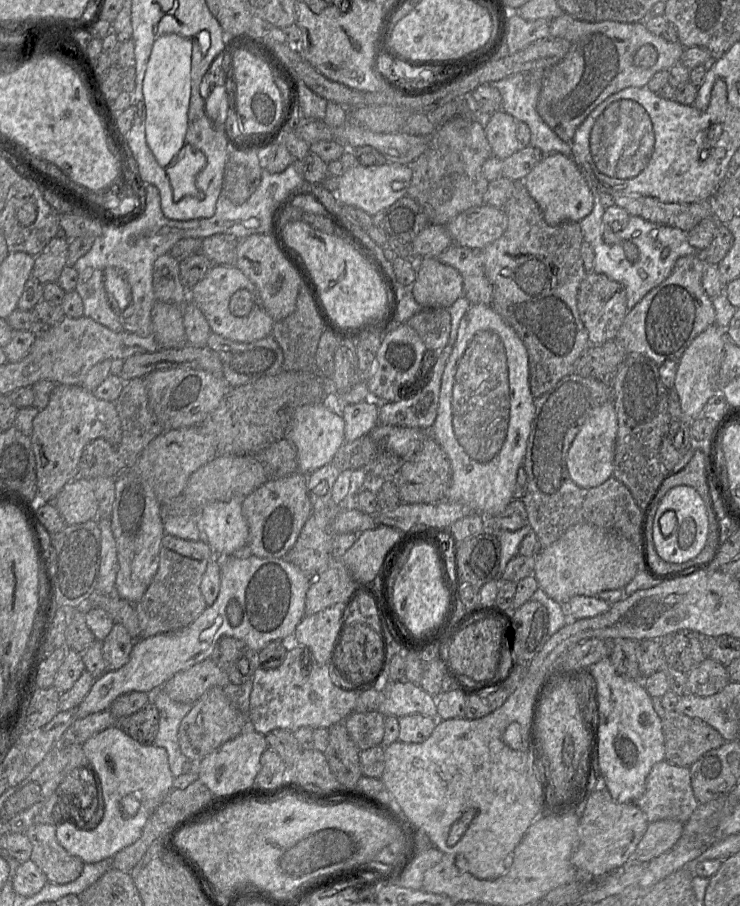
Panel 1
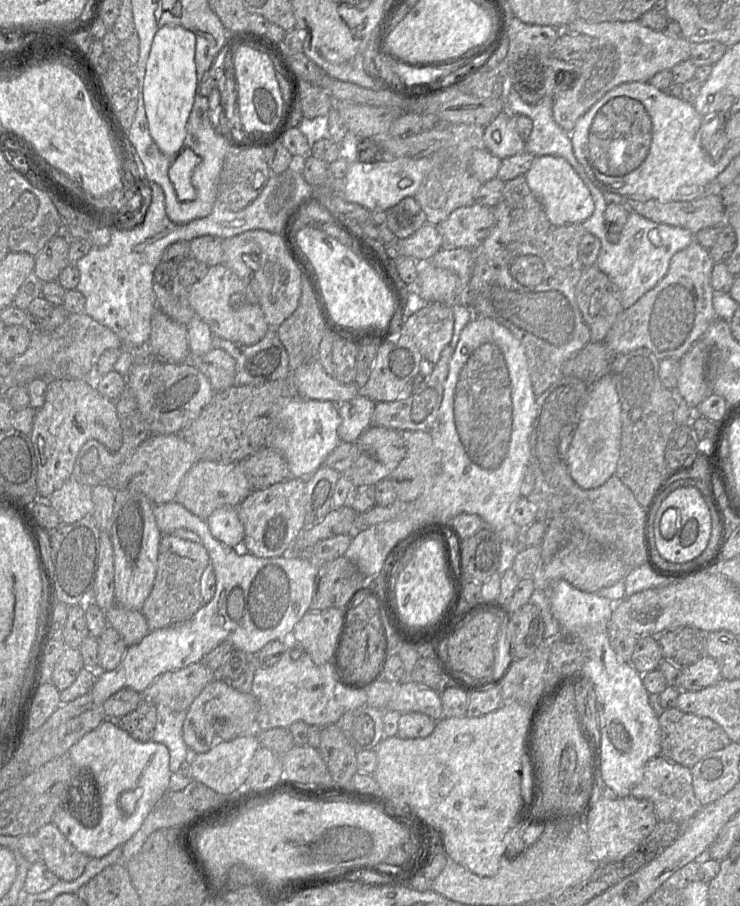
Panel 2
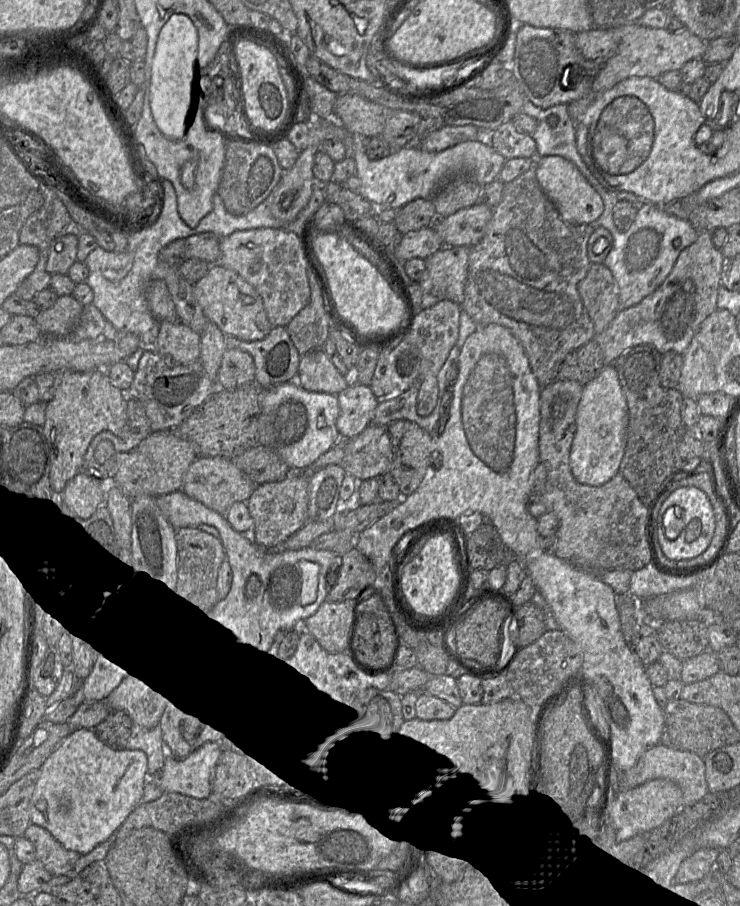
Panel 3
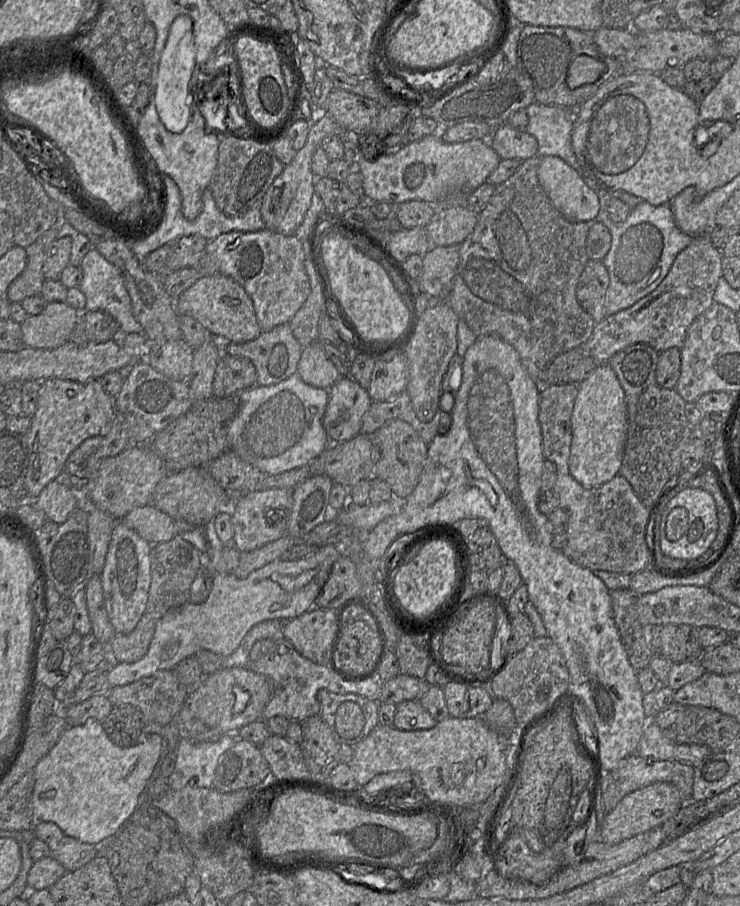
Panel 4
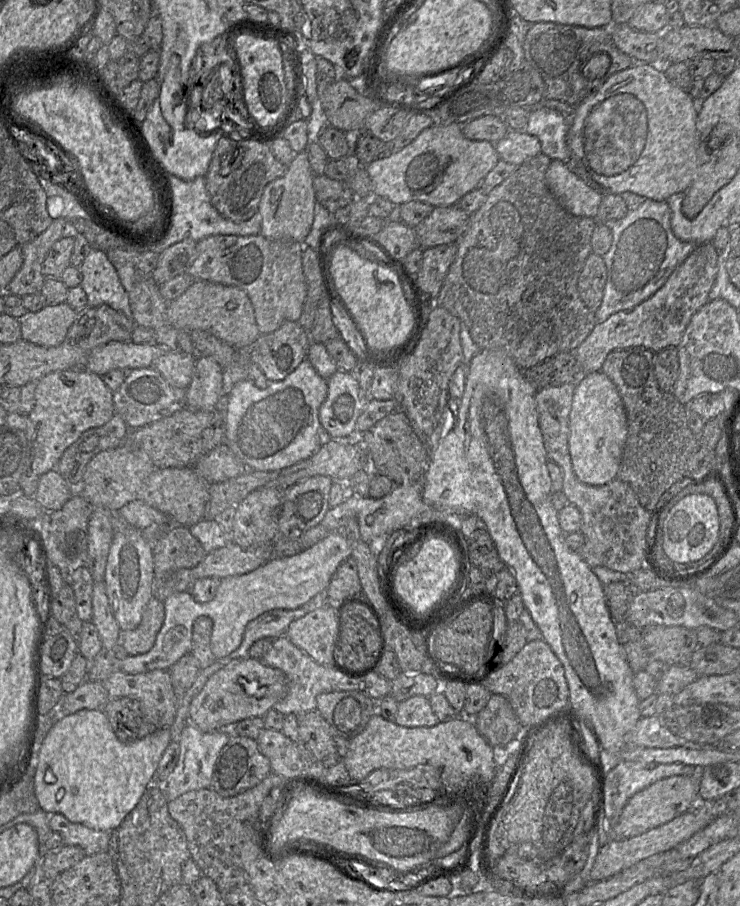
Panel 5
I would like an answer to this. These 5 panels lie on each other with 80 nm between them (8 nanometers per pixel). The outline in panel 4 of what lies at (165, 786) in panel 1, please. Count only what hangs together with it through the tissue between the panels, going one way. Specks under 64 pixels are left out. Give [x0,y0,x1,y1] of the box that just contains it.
[32,719,162,845]

